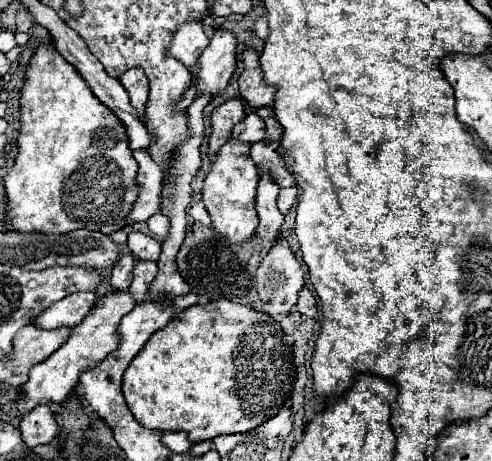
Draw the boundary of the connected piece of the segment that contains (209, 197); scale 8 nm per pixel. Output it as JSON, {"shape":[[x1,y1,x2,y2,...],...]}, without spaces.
{"shape":[[229,139,219,149,217,159,211,165,211,169,203,181,203,189,201,189,201,197,211,215,213,227,223,237,227,237,231,243,245,243,247,239,251,239,255,235,255,227,259,223,257,211,255,211,255,191,257,191,257,183,259,183,259,169,251,161,249,147,251,147,249,143]]}

